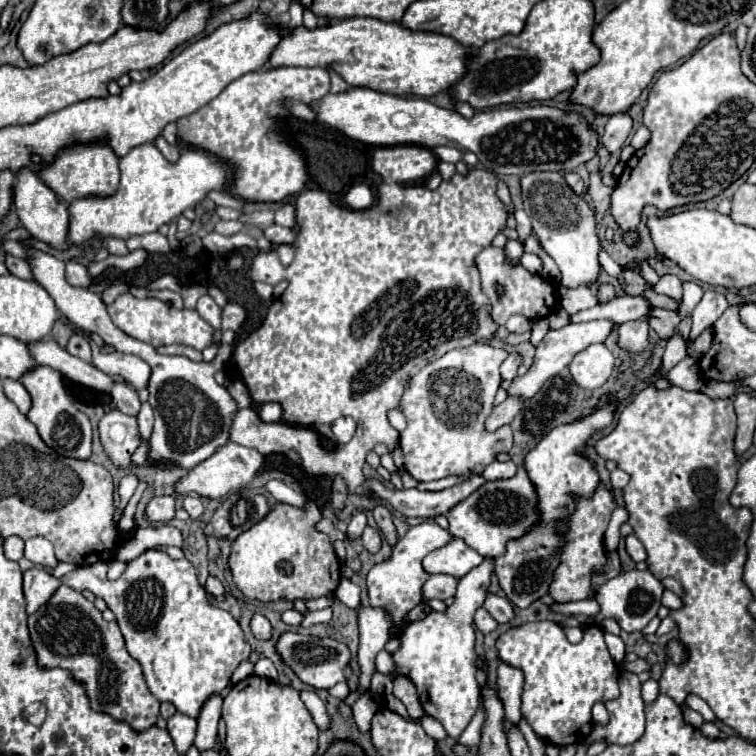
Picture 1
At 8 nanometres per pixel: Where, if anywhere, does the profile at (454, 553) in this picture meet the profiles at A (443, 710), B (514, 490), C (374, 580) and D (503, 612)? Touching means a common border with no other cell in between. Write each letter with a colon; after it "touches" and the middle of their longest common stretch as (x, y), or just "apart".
A: touches (472, 569)
B: touches (470, 546)
C: touches (432, 551)
D: apart

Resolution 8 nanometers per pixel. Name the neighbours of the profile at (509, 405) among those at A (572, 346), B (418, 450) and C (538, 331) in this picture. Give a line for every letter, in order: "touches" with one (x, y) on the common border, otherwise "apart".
A: touches (516, 397)
B: touches (496, 429)
C: apart

